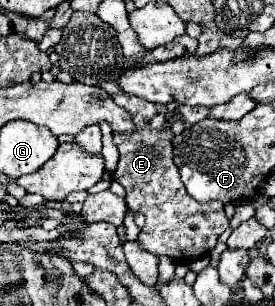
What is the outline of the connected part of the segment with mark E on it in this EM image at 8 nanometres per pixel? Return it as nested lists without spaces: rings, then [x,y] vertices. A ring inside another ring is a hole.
[[[115,93],[111,97],[131,115],[135,123],[131,133],[113,133],[113,143],[119,149],[119,163],[113,171],[113,179],[125,187],[129,211],[145,215],[145,225],[139,231],[137,243],[143,251],[167,255],[177,263],[189,263],[201,255],[209,255],[209,251],[217,245],[219,235],[229,227],[229,219],[225,217],[223,203],[199,203],[185,193],[185,185],[173,161],[175,135],[165,119],[167,107],[147,103],[127,93]]]

